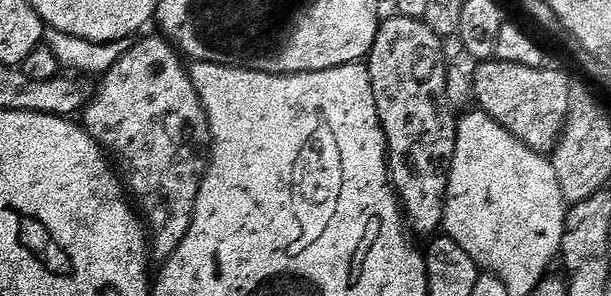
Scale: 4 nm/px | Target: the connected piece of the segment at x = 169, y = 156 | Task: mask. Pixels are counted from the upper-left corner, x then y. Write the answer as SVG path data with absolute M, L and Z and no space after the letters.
M155 33L152 39L142 39L135 41L140 43L132 42L121 61L102 76L103 84L94 88L90 101L81 112L81 125L117 164L126 190L134 196L134 206L149 232L152 260L165 261L175 252L177 245L185 241L185 233L189 233L197 193L211 153L211 126L199 99L199 89L193 85L190 70L176 48L159 33Z

